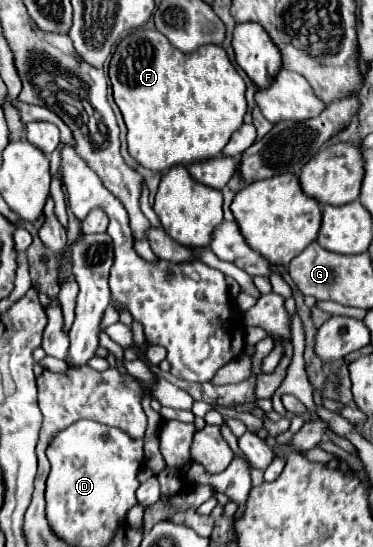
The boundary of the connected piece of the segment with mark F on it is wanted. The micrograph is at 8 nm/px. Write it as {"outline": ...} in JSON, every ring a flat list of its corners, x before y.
{"outline":[[137,29,115,49,109,65,109,77,113,83,115,103,119,105,127,125,129,155,147,169,163,171,175,165,191,165,215,157,229,143,231,133,243,125,247,111,245,83,231,65,225,49,219,45,203,45,193,53,183,53,159,31]]}

